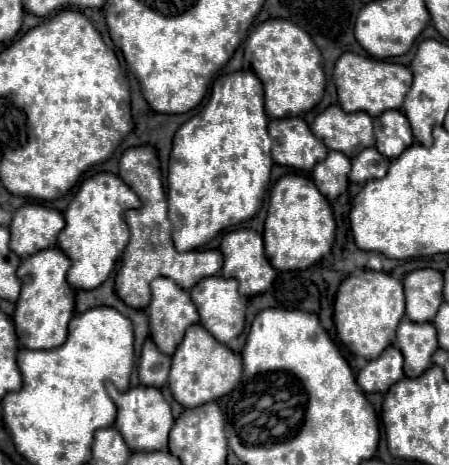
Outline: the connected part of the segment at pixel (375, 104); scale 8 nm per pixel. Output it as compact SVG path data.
M348 51L336 61L332 79L334 79L336 89L338 89L340 107L344 111L348 111L348 113L364 111L370 117L376 117L388 109L400 109L402 107L404 95L408 93L408 87L412 85L412 71L404 65L398 65L398 63L362 57L362 55Z

